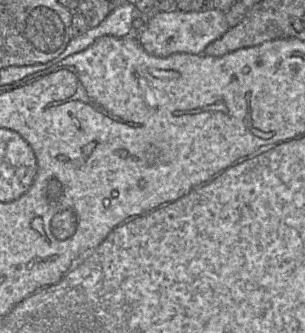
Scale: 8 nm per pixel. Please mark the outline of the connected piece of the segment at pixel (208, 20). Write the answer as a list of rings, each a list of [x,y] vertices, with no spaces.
[[[214,8],[203,12],[184,12],[175,9],[157,12],[150,17],[147,28],[137,37],[143,49],[157,57],[168,57],[176,53],[203,54],[206,47],[225,34],[229,25],[225,12]]]

